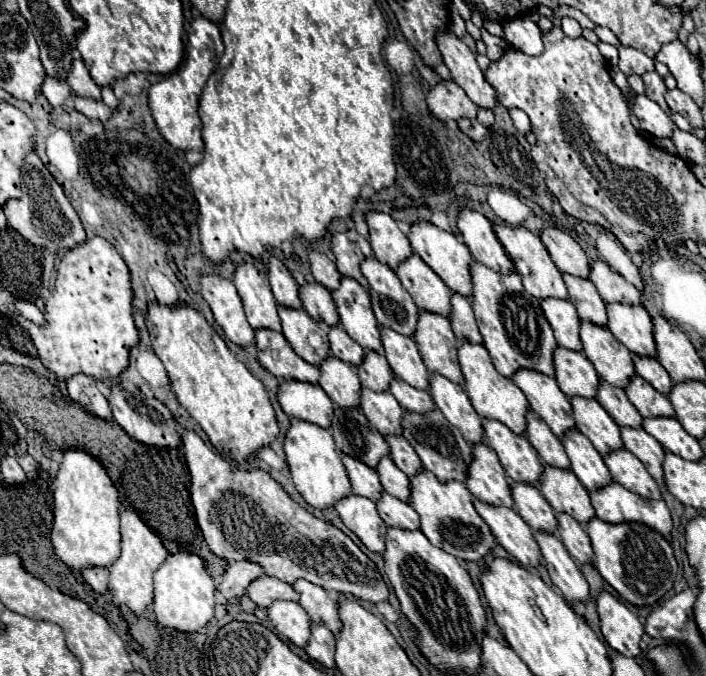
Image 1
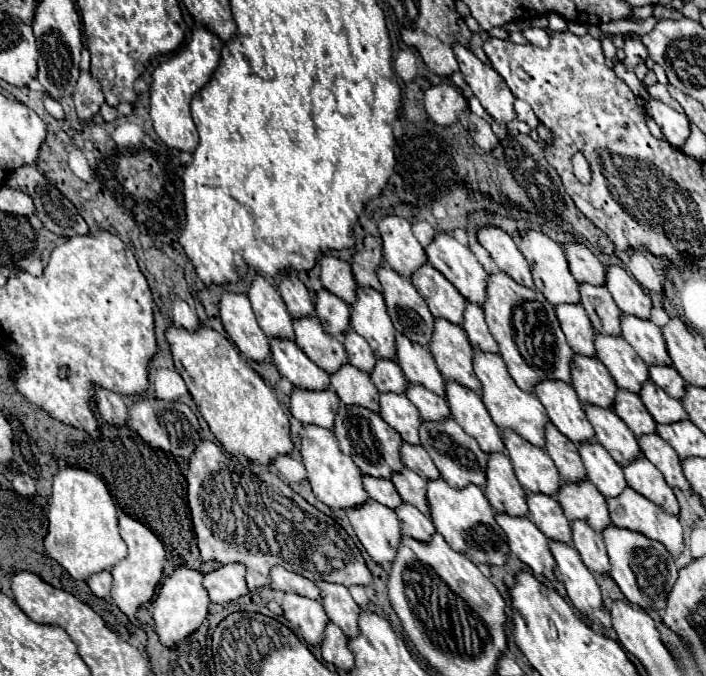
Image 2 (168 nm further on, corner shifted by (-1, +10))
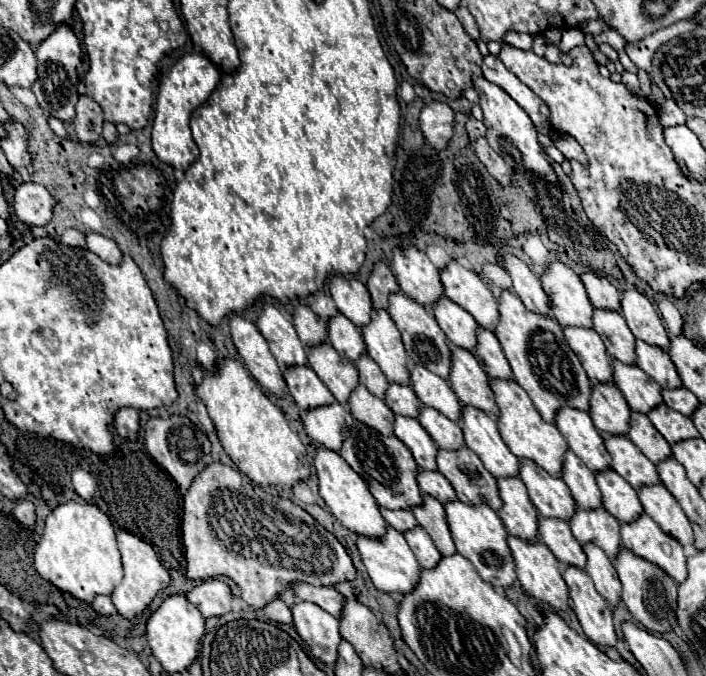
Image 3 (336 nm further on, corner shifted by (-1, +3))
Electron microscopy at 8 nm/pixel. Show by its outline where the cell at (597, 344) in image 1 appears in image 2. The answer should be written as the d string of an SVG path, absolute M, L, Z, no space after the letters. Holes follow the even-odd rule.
M595 333L595 351L619 389L637 393L637 389L649 379L645 361L637 357L635 349L623 337Z

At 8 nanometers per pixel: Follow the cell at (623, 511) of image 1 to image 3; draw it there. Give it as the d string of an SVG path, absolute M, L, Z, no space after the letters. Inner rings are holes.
M641 514L631 524L621 524L623 546L635 556L659 566L677 584L687 578L683 546L665 534L647 514Z

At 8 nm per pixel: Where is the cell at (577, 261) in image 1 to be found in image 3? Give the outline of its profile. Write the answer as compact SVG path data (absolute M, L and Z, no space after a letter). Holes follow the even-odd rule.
M587 272L587 274L581 276L581 282L585 284L589 300L595 308L615 310L615 312L621 310L621 300L619 300L617 288L609 280L605 280L601 274Z

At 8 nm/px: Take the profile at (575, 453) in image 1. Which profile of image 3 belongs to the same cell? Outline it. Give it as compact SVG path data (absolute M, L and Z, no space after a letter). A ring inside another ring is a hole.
M613 470L599 472L597 484L603 494L603 508L621 524L633 522L637 520L637 516L643 514L643 506L637 498L637 492L617 472Z

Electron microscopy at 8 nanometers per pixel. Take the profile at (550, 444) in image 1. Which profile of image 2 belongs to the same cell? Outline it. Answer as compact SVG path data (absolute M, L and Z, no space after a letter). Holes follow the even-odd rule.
M545 425L545 451L559 469L563 481L581 481L585 477L585 467L577 453L577 447L553 425Z

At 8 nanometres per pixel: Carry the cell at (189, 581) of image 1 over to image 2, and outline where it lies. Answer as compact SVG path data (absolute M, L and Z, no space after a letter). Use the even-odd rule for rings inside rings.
M179 565L169 579L161 583L161 589L153 601L153 619L155 619L155 631L161 639L163 645L173 645L179 639L185 639L189 633L193 633L207 617L207 607L209 607L209 595L207 589L203 587L203 573Z

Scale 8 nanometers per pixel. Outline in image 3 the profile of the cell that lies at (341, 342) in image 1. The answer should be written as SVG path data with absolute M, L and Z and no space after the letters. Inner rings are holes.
M363 354L359 360L357 360L357 370L359 370L359 382L377 398L383 400L387 388L389 388L389 382L385 378L385 374L381 372L381 368L367 356Z

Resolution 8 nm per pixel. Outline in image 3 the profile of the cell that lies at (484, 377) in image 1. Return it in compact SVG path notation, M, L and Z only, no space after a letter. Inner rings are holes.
M491 380L491 390L493 390L497 406L501 410L499 420L497 420L499 422L499 432L501 432L501 438L505 440L505 444L509 446L509 450L519 460L523 460L523 458L533 460L537 466L541 466L551 476L561 478L563 458L565 458L565 452L569 450L569 446L567 446L567 440L557 430L557 426L547 424L539 416L537 408L533 406L533 402L527 396L527 392L515 380Z

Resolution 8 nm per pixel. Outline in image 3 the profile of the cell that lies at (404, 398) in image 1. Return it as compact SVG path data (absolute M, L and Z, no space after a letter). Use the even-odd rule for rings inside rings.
M421 406L419 422L429 432L429 436L437 444L437 448L441 448L441 450L459 450L459 448L463 448L465 440L461 436L459 424L449 420L449 418L445 418L435 408Z

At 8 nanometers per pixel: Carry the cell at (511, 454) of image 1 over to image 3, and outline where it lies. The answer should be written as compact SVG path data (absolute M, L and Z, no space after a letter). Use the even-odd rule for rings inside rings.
M521 460L519 478L527 486L529 498L541 516L559 518L565 522L571 520L577 506L563 480L549 476L543 468L539 468L531 460Z

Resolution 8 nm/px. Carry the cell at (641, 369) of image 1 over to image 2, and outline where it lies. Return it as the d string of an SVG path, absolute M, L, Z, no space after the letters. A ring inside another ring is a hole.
M649 365L649 379L665 389L665 393L671 397L681 399L681 393L685 393L683 377L669 365Z

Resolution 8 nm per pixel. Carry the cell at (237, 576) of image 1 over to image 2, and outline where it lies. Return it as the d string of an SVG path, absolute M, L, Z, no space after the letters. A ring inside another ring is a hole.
M227 563L203 577L203 585L209 591L213 603L225 603L247 595L245 563Z

